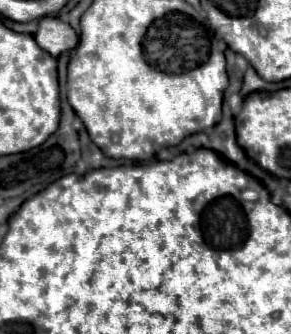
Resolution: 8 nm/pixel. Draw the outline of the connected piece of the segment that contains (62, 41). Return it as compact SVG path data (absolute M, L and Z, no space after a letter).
M43 17L39 21L39 29L35 33L35 41L49 55L59 57L63 51L71 51L77 47L77 33L69 23L63 23L57 17Z

